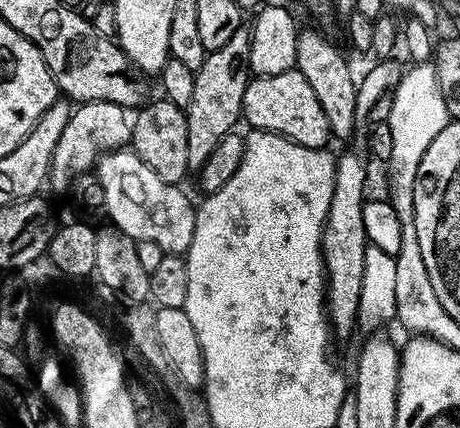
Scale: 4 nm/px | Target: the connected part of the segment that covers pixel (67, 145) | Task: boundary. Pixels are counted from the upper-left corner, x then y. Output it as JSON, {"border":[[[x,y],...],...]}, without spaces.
{"border":[[[107,100],[80,103],[67,120],[67,128],[63,128],[59,144],[55,144],[48,185],[53,185],[57,190],[68,191],[75,179],[80,178],[82,174],[90,173],[96,167],[102,152],[128,147],[132,140],[133,123],[130,111],[126,107]]]}

